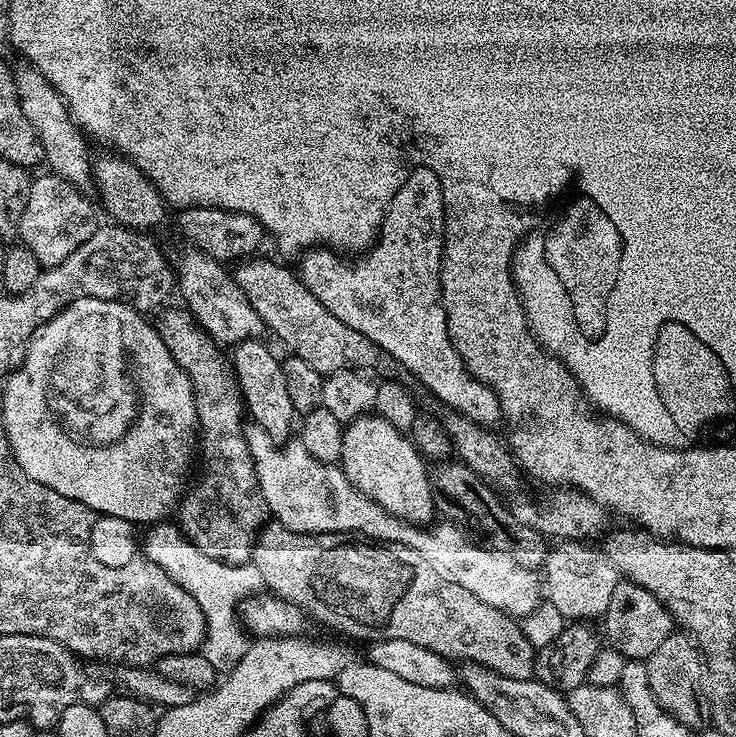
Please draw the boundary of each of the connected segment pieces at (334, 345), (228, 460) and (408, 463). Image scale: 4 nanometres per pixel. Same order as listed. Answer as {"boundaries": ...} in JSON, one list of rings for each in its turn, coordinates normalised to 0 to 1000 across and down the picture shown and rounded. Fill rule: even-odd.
{"boundaries":[[[[337,350],[319,360],[321,383],[334,399],[340,415],[345,415],[351,431],[356,431],[360,446],[365,452],[371,450],[391,471],[390,476],[395,482],[410,486],[410,491],[421,491],[421,497],[427,497],[427,502],[432,502],[438,507],[469,502],[505,502],[500,499],[508,498],[510,494],[523,493],[524,484],[512,474],[511,467],[503,464],[503,459],[497,459],[497,453],[486,453],[486,448],[470,442],[470,437],[465,437],[465,431],[454,431],[454,426],[448,426],[448,421],[443,421],[443,415],[438,415],[438,410],[432,404],[427,404],[427,399],[421,399],[421,393],[416,393],[416,388],[398,365],[395,369],[394,365],[385,364],[383,360],[374,358],[370,353],[348,351],[353,350]]],[[[240,415],[221,423],[216,425],[217,436],[213,433],[209,444],[220,464],[226,464],[226,475],[231,475],[236,491],[250,499],[261,520],[269,577],[269,624],[277,628],[266,658],[264,651],[245,674],[242,715],[281,756],[310,765],[338,764],[342,742],[367,696],[364,682],[353,669],[345,627],[332,593],[334,564],[321,525],[321,507],[311,484],[298,478],[295,465],[266,438],[254,418]]],[[[489,564],[469,579],[461,634],[467,636],[470,649],[476,649],[488,668],[514,681],[514,687],[530,697],[572,714],[588,704],[592,682],[582,653],[583,631],[558,596],[518,564]]]]}

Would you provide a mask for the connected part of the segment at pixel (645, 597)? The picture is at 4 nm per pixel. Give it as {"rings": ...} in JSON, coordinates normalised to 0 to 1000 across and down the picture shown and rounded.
{"rings":[[[851,786],[838,791],[829,822],[823,822],[821,829],[819,847],[818,863],[825,878],[840,882],[849,896],[879,897],[880,890],[889,887],[889,882],[894,882],[894,877],[899,877],[899,871],[905,871],[916,856],[916,843],[905,822],[899,822],[899,817],[894,817],[883,801],[872,801],[872,795]]]}

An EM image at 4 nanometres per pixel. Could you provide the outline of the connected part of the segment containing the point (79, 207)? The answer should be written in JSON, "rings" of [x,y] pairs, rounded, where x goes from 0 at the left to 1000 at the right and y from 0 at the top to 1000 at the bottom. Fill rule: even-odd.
{"rings":[[[61,236],[49,239],[41,252],[41,263],[35,269],[35,285],[30,285],[30,301],[24,316],[24,326],[41,343],[46,345],[56,365],[79,361],[79,355],[90,355],[122,318],[128,318],[133,308],[130,300],[132,278],[118,271],[110,256],[98,251],[82,239]]]}

